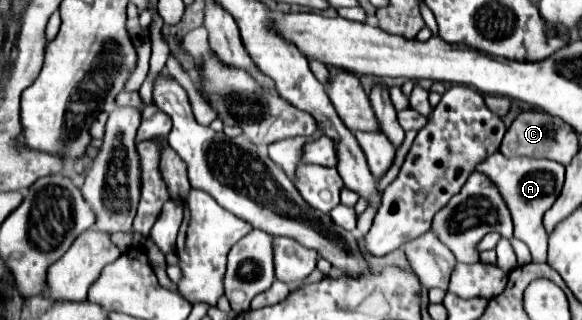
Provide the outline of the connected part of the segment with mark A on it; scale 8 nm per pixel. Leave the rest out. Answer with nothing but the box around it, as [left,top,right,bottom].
[476,152,564,262]

